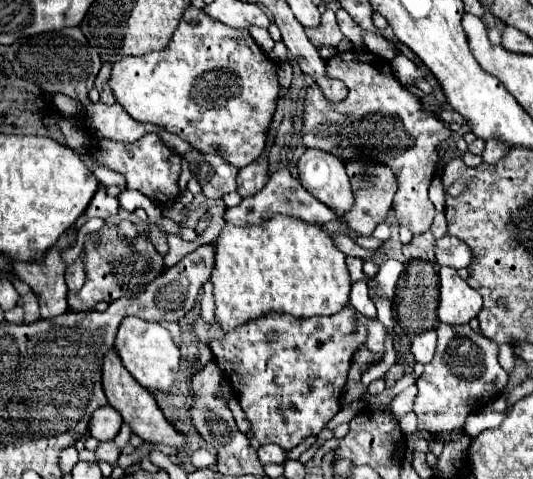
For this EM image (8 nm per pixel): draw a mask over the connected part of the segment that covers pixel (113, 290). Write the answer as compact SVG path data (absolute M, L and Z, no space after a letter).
M105 223L99 231L99 243L85 237L83 243L83 263L85 263L85 283L79 291L69 291L67 303L71 311L93 309L99 301L115 301L121 297L135 297L141 293L163 269L163 255L155 249L147 235L135 239L121 239L115 223Z

